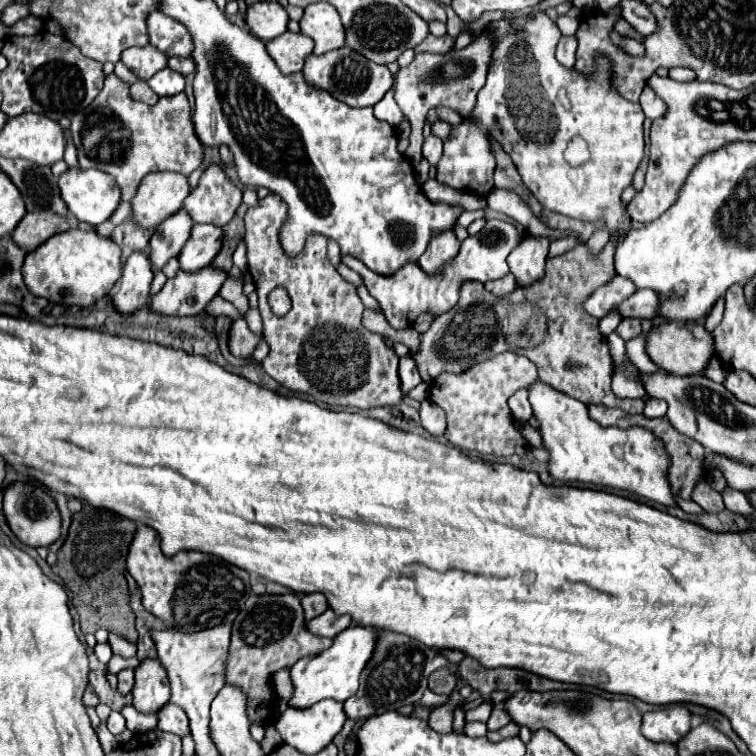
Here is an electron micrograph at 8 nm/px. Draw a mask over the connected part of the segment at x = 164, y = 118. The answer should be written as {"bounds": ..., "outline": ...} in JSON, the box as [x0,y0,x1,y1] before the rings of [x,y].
{"bounds":[70,73,204,201],"outline":[[[114,73],[106,77],[104,89],[100,95],[90,103],[86,111],[80,111],[72,117],[70,125],[72,141],[78,149],[78,165],[80,169],[104,169],[104,173],[112,175],[122,189],[122,199],[132,201],[138,191],[140,181],[154,171],[180,171],[190,175],[194,169],[202,165],[204,147],[198,143],[192,121],[190,121],[190,105],[186,93],[178,93],[172,97],[160,97],[156,105],[146,105],[130,97],[130,85],[116,77]]]}

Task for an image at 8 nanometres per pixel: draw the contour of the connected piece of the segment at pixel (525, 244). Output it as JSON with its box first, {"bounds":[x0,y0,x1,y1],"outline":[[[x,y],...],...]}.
{"bounds":[508,235,550,287],"outline":[[[524,235],[518,247],[510,253],[508,265],[518,285],[524,287],[540,279],[540,275],[544,275],[544,261],[548,255],[548,245],[550,245],[550,239],[546,237]]]}

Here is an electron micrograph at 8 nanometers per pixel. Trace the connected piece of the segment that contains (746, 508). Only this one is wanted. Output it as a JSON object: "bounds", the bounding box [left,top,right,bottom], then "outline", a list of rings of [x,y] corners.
{"bounds":[722,487,754,515],"outline":[[[726,487],[722,491],[722,497],[725,507],[733,513],[740,515],[750,515],[754,509],[745,498],[745,495],[741,491],[731,490],[732,488]]]}

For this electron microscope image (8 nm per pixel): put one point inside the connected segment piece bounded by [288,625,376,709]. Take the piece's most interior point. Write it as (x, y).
(334, 674)

